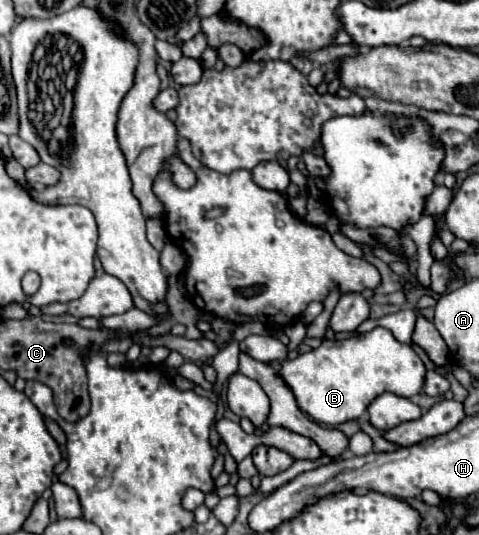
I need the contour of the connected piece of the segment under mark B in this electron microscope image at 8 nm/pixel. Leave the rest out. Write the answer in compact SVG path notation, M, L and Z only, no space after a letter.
M375 327L369 333L353 335L343 341L323 339L323 343L295 359L281 363L281 379L295 393L297 407L317 423L339 425L359 419L373 397L389 391L401 397L413 397L425 381L425 365L411 345L399 343L389 329Z

